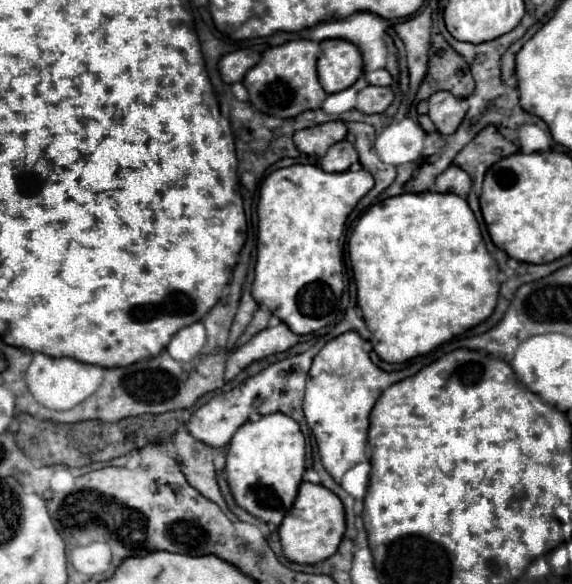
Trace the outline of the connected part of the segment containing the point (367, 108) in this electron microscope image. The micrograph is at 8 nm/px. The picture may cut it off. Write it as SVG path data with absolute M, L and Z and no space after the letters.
M367 85L363 91L359 91L357 97L357 109L361 113L373 115L373 113L383 113L393 101L393 91L391 87L375 87Z

